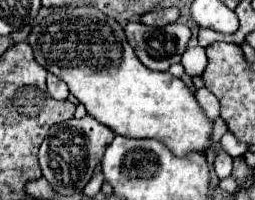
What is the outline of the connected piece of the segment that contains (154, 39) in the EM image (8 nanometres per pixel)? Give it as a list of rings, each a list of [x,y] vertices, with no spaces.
[[[129,23],[125,27],[125,35],[141,63],[153,71],[167,71],[173,63],[179,63],[191,39],[189,27],[179,23],[165,25],[161,29],[147,27],[143,23]]]

